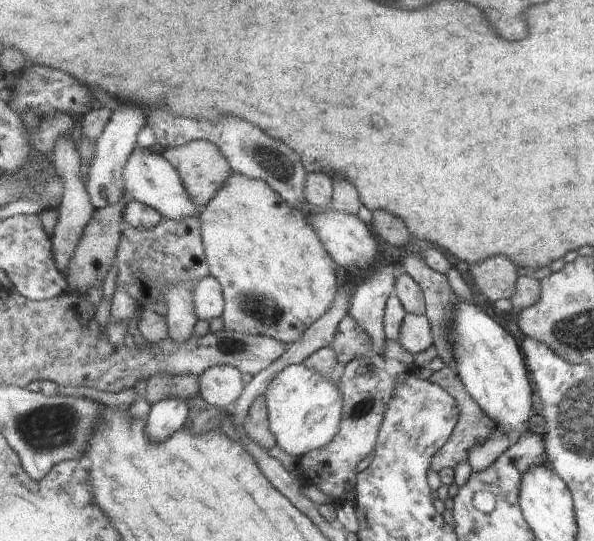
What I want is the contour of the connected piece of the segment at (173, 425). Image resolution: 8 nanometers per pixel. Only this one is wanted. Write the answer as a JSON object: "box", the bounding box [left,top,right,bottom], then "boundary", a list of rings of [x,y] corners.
{"box":[147,397,189,443],"boundary":[[[174,397],[153,404],[147,416],[149,441],[161,443],[171,439],[177,431],[183,429],[189,417],[189,405],[183,398]]]}

